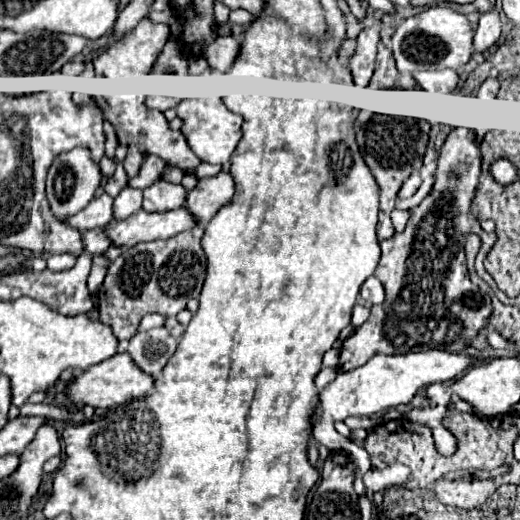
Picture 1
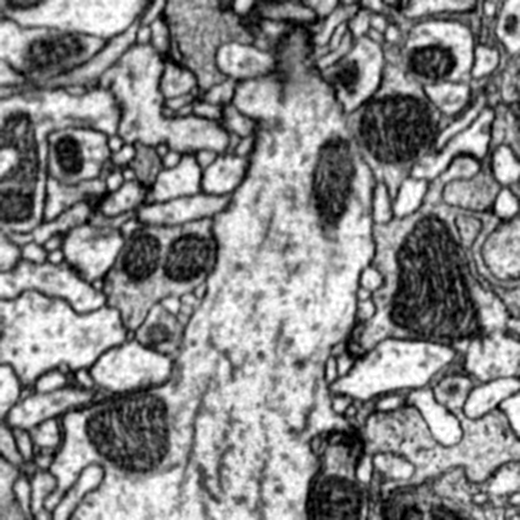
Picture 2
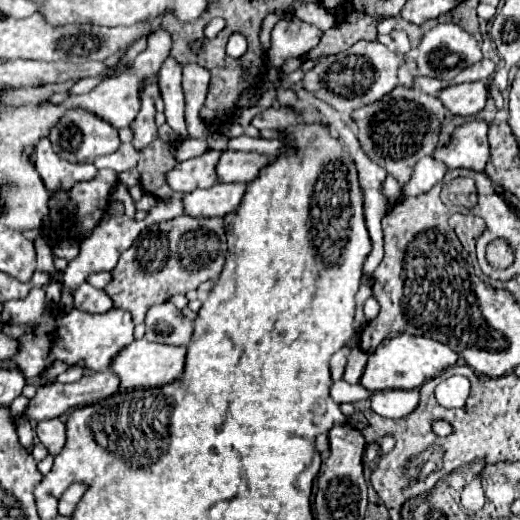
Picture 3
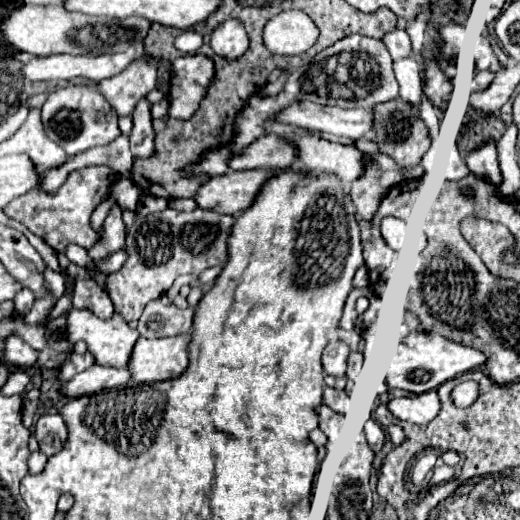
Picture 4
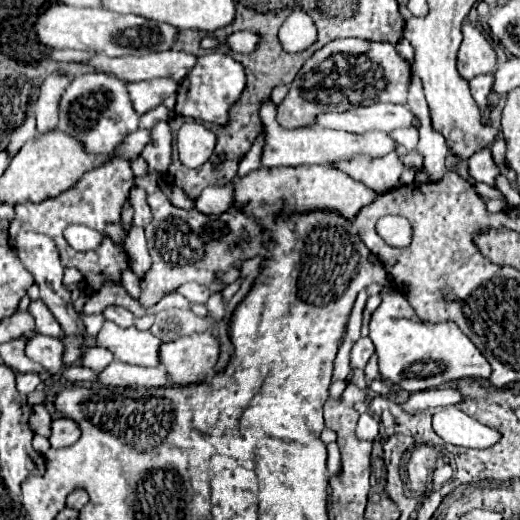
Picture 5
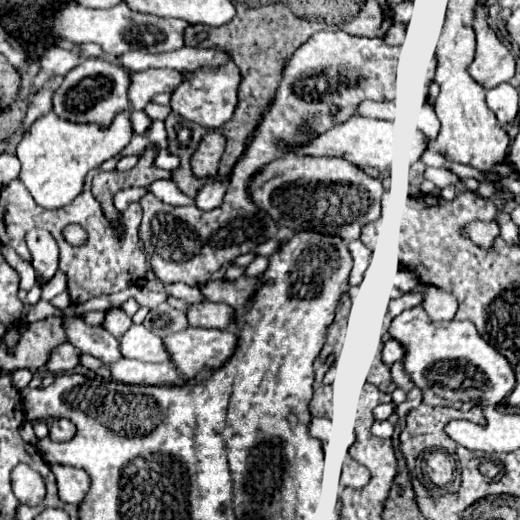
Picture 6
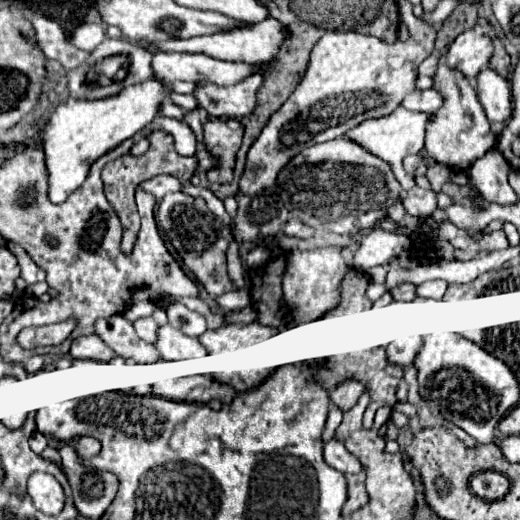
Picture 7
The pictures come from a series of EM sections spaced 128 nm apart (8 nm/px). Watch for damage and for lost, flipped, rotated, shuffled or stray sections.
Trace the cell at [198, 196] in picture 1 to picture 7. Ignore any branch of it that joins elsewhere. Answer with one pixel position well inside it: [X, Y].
[392, 137]

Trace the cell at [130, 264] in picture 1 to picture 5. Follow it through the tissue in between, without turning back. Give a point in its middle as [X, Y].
[185, 247]

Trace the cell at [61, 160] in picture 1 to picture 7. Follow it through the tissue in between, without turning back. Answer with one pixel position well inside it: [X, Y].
[114, 65]

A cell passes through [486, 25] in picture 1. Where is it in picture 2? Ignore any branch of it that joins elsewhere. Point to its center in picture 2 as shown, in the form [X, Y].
[487, 57]

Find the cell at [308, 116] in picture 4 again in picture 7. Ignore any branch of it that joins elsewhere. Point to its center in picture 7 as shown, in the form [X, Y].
[423, 102]

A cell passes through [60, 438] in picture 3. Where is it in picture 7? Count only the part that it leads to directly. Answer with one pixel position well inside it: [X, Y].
[87, 447]

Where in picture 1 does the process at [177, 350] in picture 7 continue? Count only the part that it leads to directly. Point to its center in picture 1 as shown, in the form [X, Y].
[35, 345]

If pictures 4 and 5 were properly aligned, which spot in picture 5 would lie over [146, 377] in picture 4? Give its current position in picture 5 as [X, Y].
[155, 380]

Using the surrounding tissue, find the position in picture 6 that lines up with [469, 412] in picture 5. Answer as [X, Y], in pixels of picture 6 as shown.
[481, 416]

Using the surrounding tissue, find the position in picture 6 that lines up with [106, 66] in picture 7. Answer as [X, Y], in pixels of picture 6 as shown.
[97, 77]

